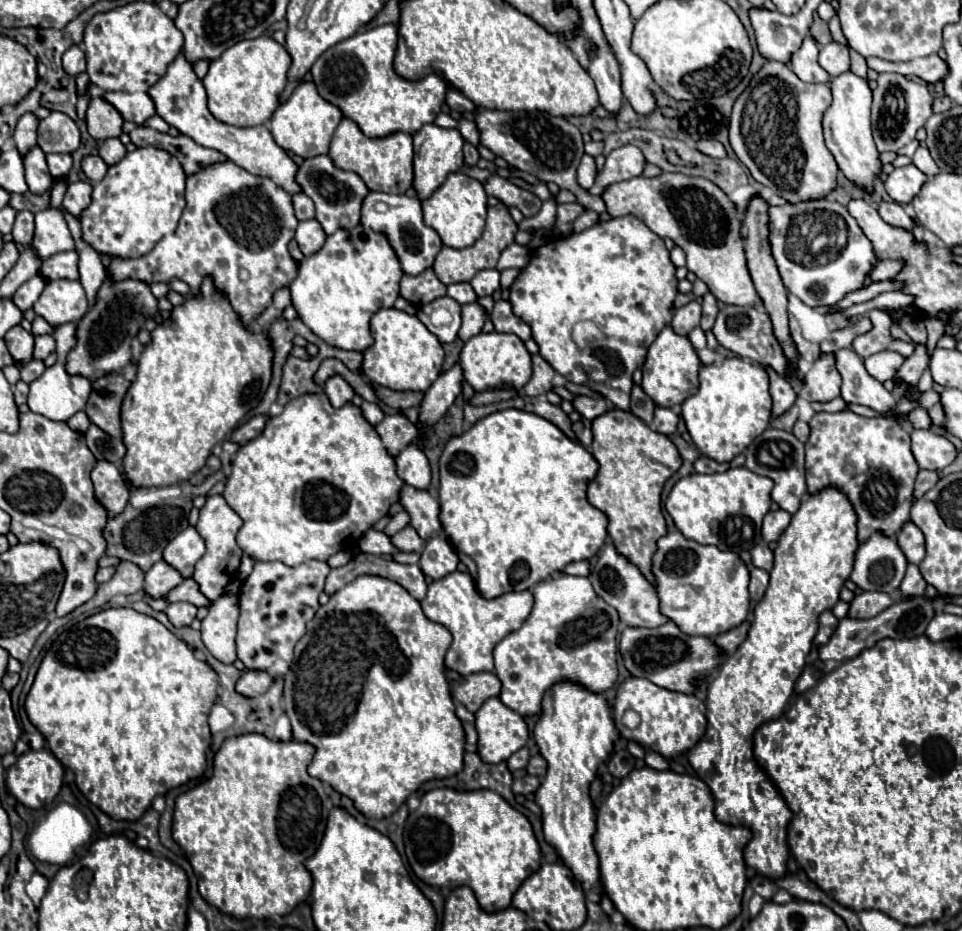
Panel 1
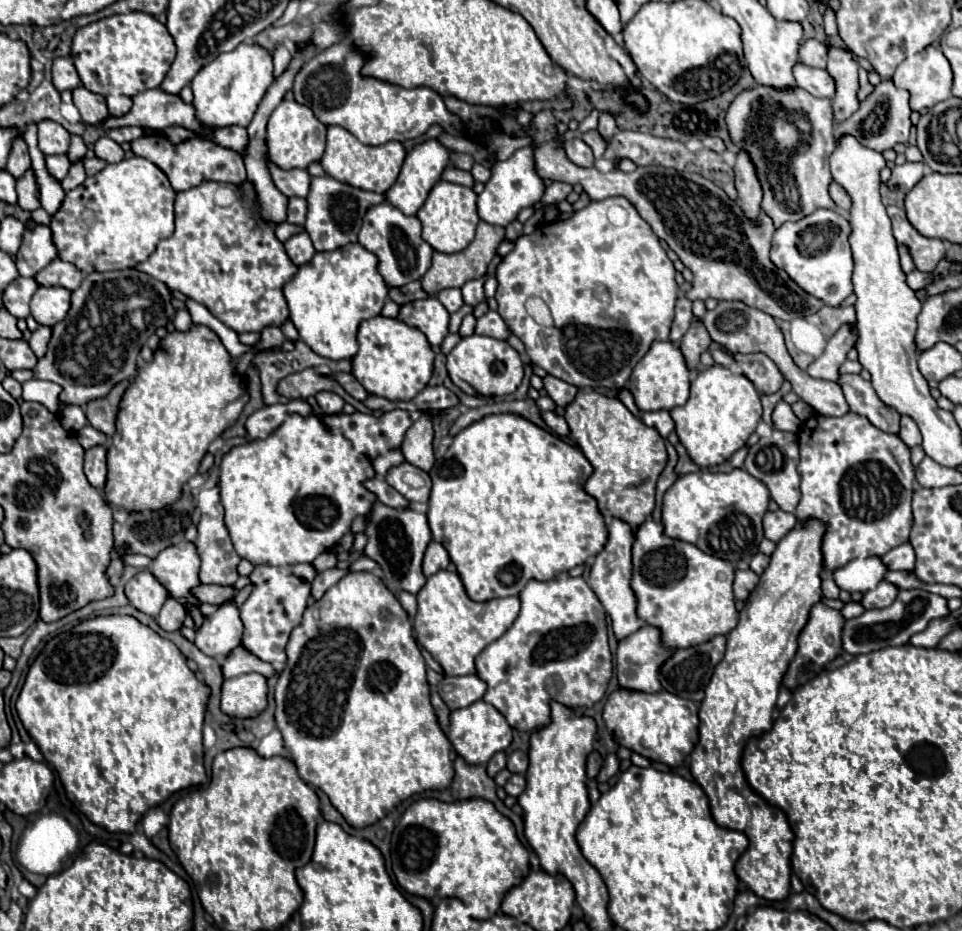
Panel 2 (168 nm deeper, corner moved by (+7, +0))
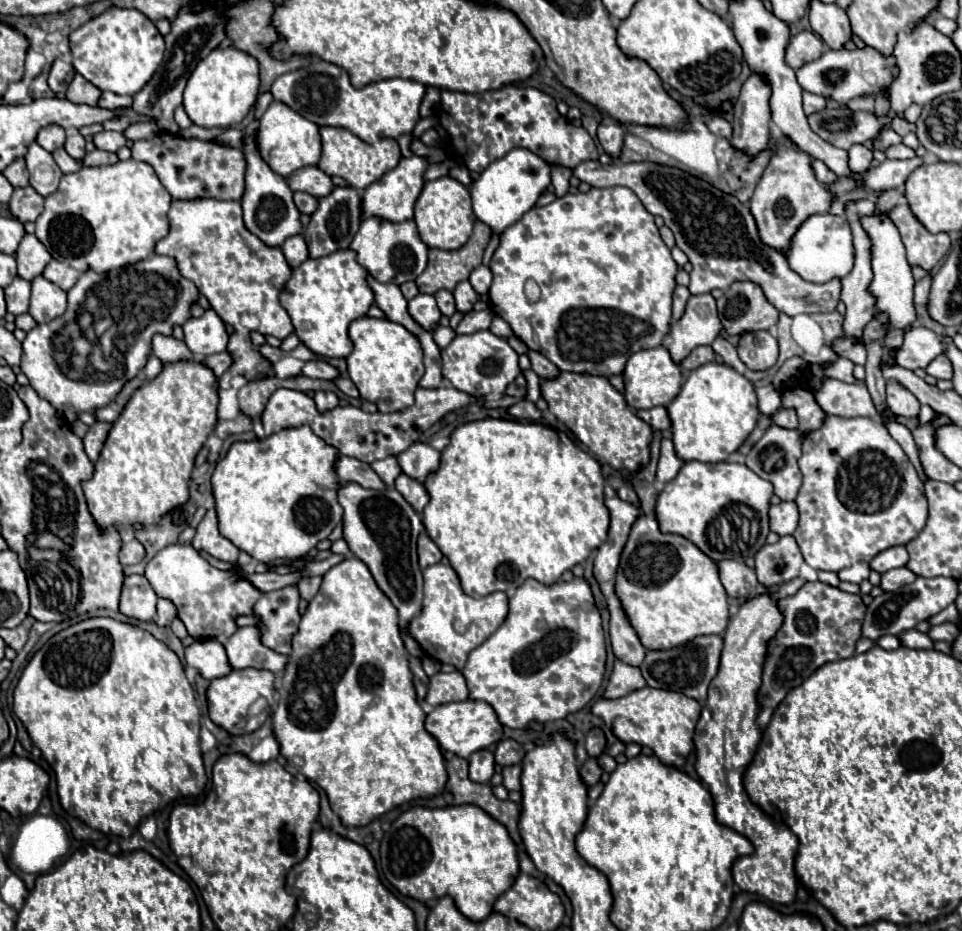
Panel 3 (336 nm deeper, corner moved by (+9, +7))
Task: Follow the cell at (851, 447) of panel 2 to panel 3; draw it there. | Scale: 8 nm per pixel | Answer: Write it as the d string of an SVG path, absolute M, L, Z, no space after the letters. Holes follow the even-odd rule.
M826 415L820 429L804 433L802 457L798 459L802 471L802 487L796 497L800 523L794 539L802 551L804 561L812 569L840 571L856 561L870 563L880 551L906 545L926 525L928 509L924 501L924 483L902 447L890 433L870 417L838 417Z

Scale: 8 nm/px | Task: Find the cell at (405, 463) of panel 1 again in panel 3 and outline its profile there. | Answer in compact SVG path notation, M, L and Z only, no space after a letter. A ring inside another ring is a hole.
M400 473L398 479L396 479L396 483L394 483L394 487L406 497L406 501L408 501L418 513L422 513L422 509L424 509L424 505L428 503L430 495L428 495L426 487L424 487L420 481L408 477L406 473Z

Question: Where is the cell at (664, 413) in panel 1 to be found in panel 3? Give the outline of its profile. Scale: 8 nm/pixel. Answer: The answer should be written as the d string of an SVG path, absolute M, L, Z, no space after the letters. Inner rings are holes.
M652 407L652 409L644 409L644 411L638 411L636 413L640 419L644 419L652 429L670 429L670 417L668 417L668 411L666 407Z

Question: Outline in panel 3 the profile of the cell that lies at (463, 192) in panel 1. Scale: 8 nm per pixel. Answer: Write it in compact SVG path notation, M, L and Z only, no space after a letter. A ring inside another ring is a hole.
M440 177L434 181L426 181L414 205L414 221L418 225L418 233L422 241L428 247L446 249L446 251L462 247L472 235L472 225L476 221L472 205L470 205L468 187L464 187L460 181L452 177Z

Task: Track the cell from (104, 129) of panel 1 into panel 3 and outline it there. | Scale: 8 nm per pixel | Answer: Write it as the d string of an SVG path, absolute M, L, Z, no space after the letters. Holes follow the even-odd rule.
M76 75L74 81L68 85L66 99L72 103L84 103L84 105L96 105L102 91L96 89L90 81L84 81L84 77Z

